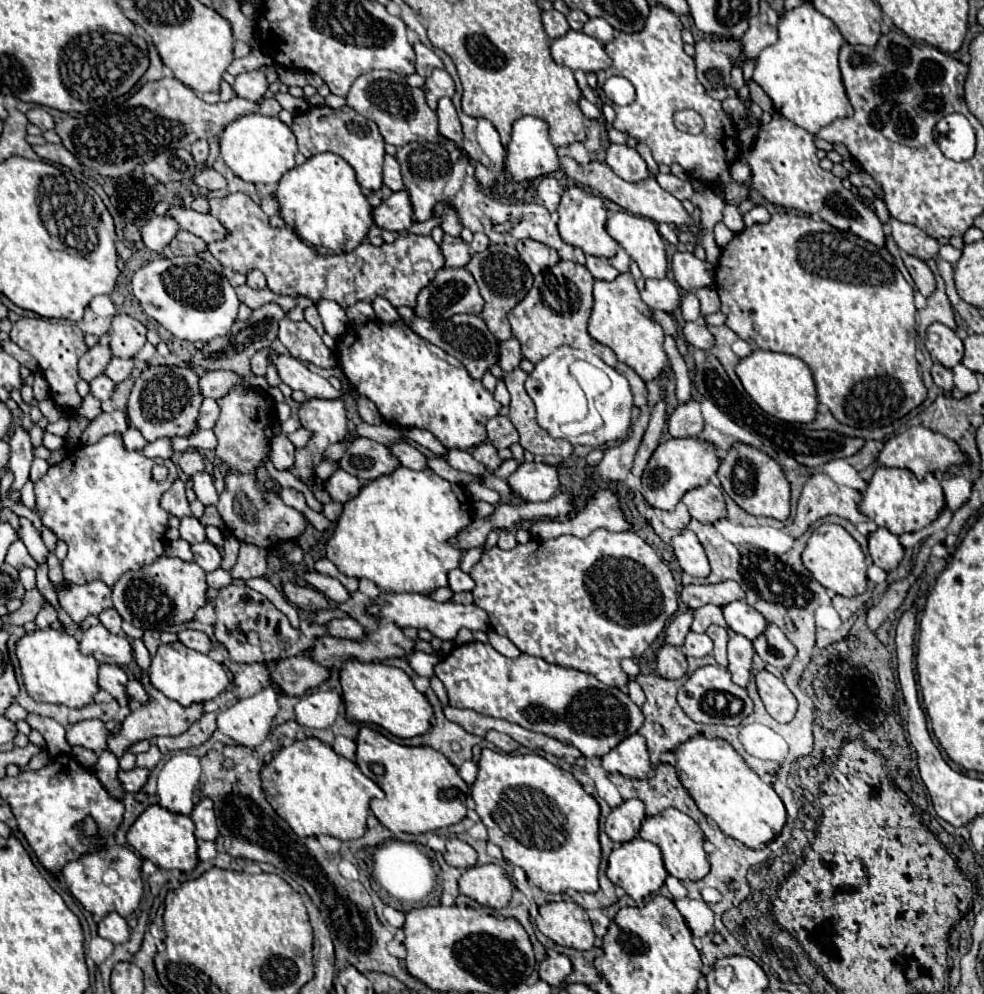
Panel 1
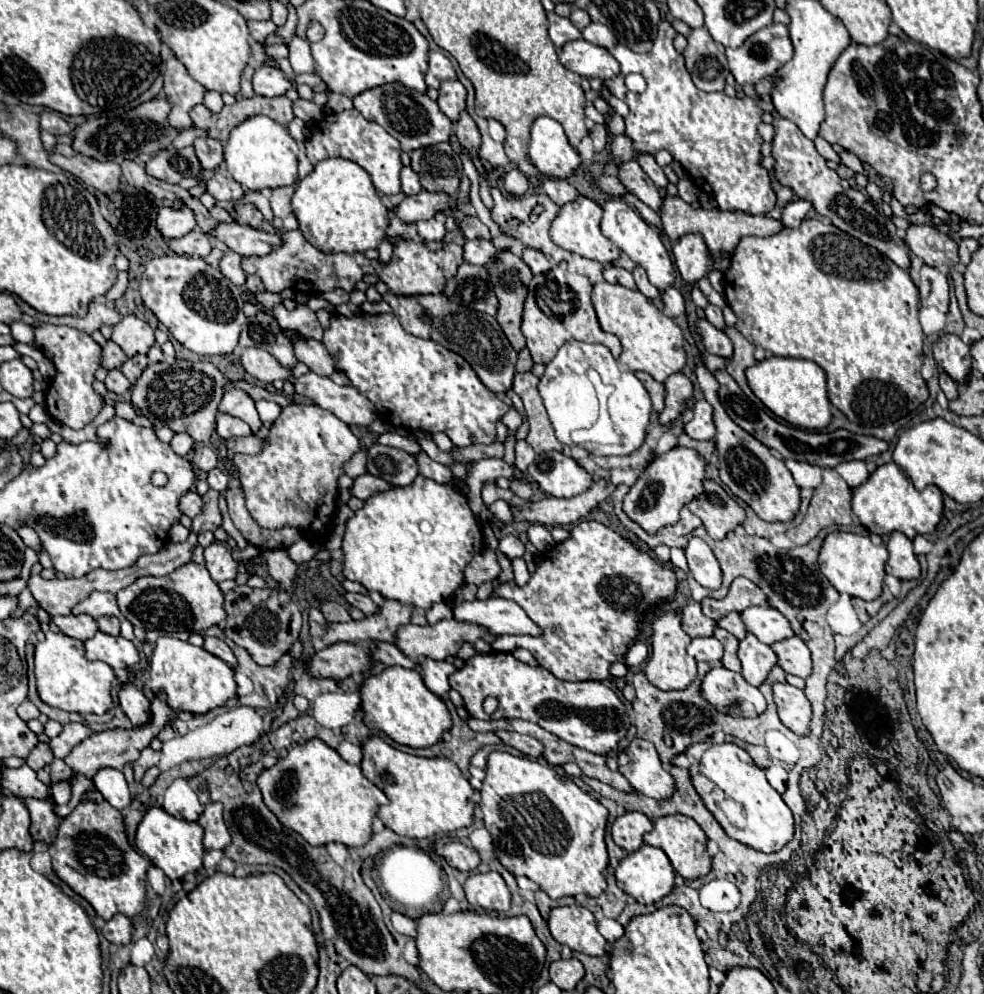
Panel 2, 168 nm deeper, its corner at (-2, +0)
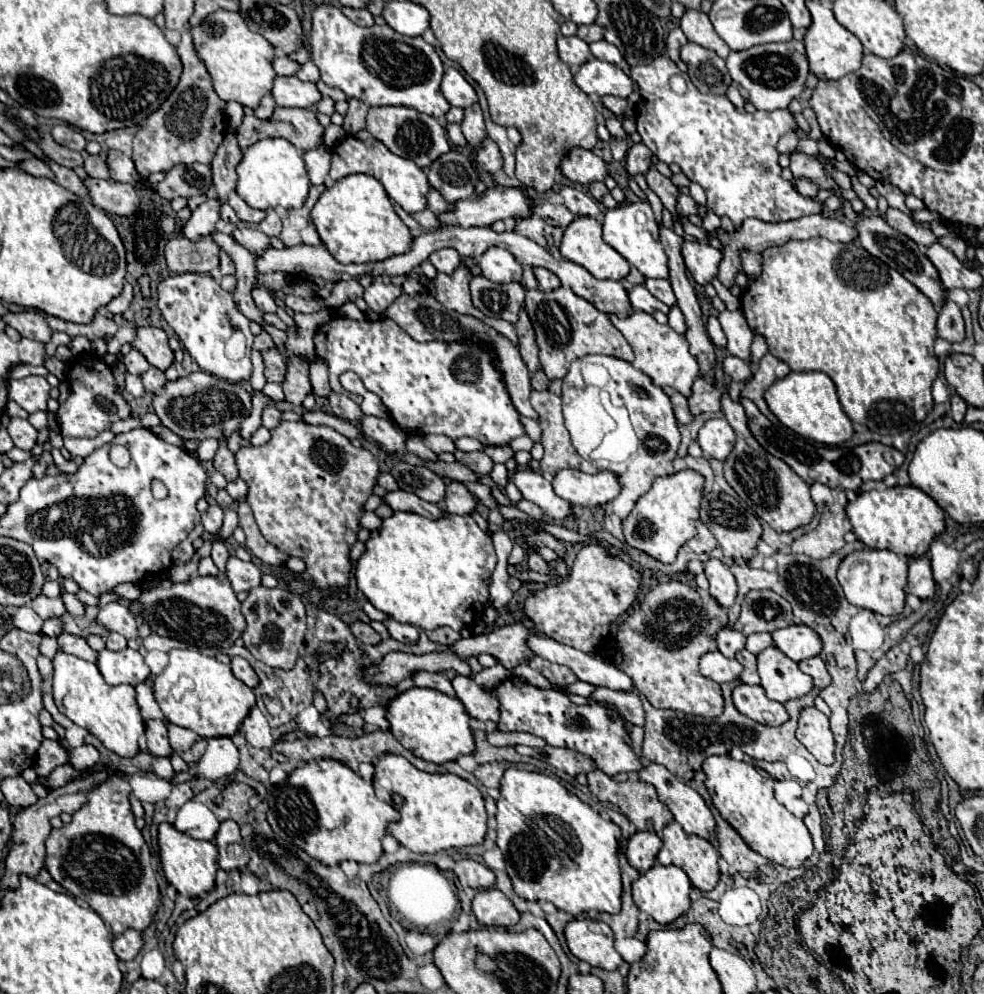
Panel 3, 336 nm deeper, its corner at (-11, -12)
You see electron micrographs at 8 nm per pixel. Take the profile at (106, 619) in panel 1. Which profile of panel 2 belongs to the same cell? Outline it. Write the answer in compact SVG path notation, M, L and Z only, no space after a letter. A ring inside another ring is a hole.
M100 618L98 620L98 628L104 634L110 636L120 636L120 620L118 618Z

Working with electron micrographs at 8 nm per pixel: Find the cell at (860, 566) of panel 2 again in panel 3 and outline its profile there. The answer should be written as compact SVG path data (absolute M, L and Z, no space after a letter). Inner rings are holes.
M855 550L841 560L837 580L853 606L867 608L883 616L895 616L905 606L905 584L907 584L907 560L891 550Z

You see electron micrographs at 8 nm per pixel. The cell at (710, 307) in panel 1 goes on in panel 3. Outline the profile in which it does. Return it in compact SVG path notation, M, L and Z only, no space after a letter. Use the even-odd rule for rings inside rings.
M723 310L719 314L719 322L723 326L723 332L727 336L727 350L749 362L749 348L751 348L751 342L753 342L753 332L751 328L747 326L745 322L745 316L741 310L735 310L735 312L729 312L729 310Z

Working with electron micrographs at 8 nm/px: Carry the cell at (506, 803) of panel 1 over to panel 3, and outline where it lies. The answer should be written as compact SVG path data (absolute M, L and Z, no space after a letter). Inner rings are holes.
M507 768L501 778L501 796L497 798L497 846L507 862L507 874L515 892L527 900L547 900L567 914L583 914L589 910L615 914L621 908L621 870L617 860L617 842L621 830L611 820L605 820L589 804L567 792L555 778Z

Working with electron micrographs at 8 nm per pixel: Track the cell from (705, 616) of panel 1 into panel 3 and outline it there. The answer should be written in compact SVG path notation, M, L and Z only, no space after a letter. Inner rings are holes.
M751 634L751 636L747 636L745 648L747 648L749 652L753 652L753 654L759 654L761 650L769 648L771 644L773 644L771 634Z

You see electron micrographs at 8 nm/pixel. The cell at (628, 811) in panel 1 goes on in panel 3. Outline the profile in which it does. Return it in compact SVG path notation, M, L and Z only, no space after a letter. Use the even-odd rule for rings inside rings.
M639 830L639 832L635 832L629 838L627 852L625 852L627 862L633 868L645 872L645 870L649 870L655 864L655 856L657 856L657 852L659 852L661 846L663 846L663 842L661 842L661 838L657 834L653 834L653 832L641 832Z

